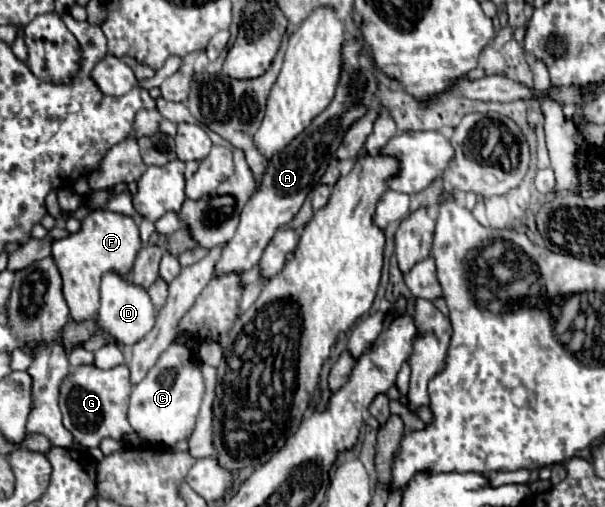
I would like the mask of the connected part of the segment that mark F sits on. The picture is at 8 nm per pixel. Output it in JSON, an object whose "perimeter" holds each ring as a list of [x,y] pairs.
{"perimeter":[[[92,210],[82,220],[80,232],[70,234],[52,244],[52,258],[62,274],[64,298],[74,320],[88,320],[96,316],[102,274],[110,270],[130,272],[130,268],[134,266],[134,256],[138,254],[140,246],[142,246],[140,234],[134,220],[126,214],[110,210]]]}

